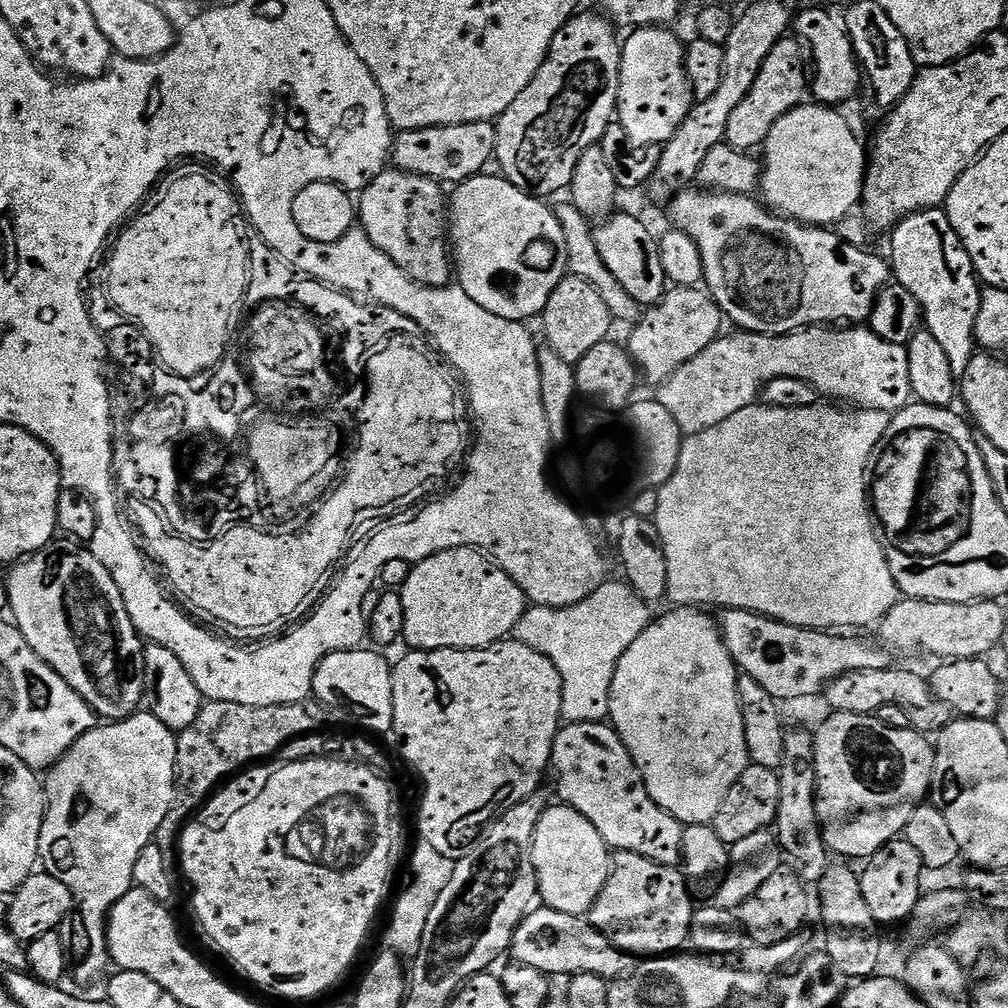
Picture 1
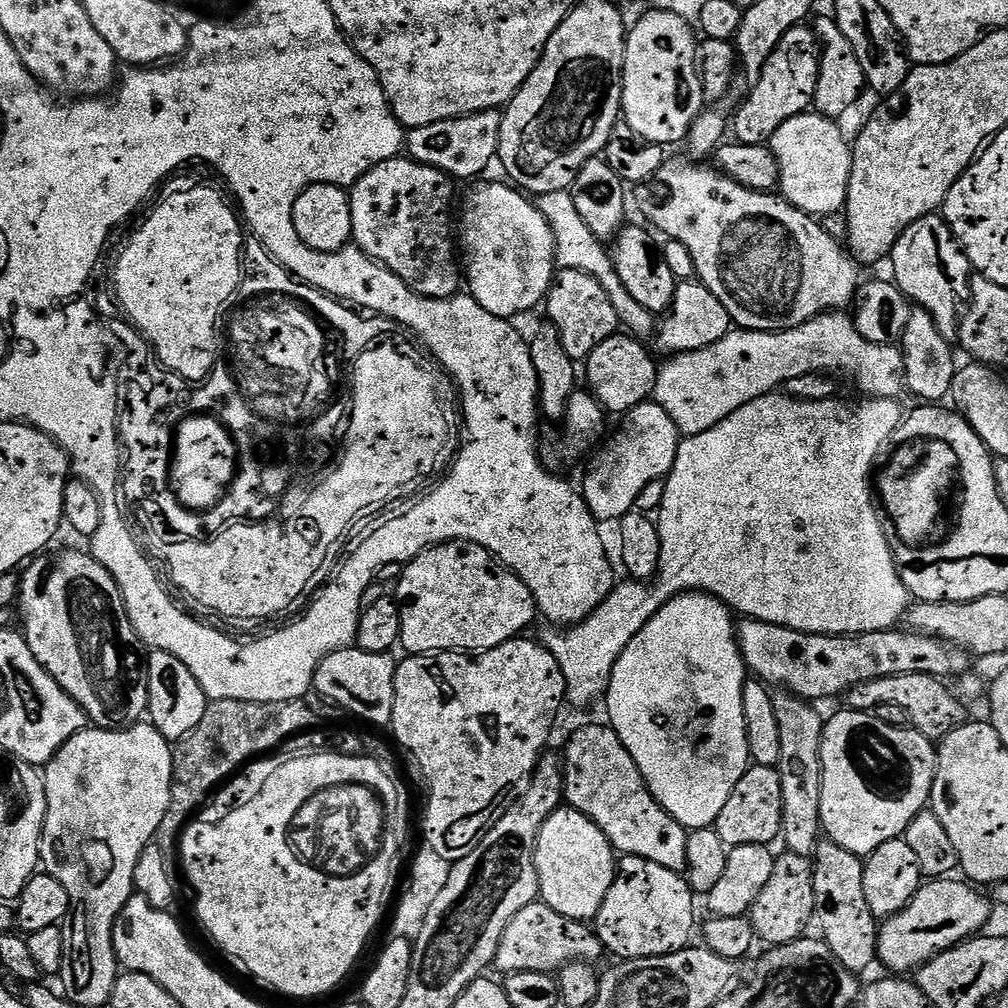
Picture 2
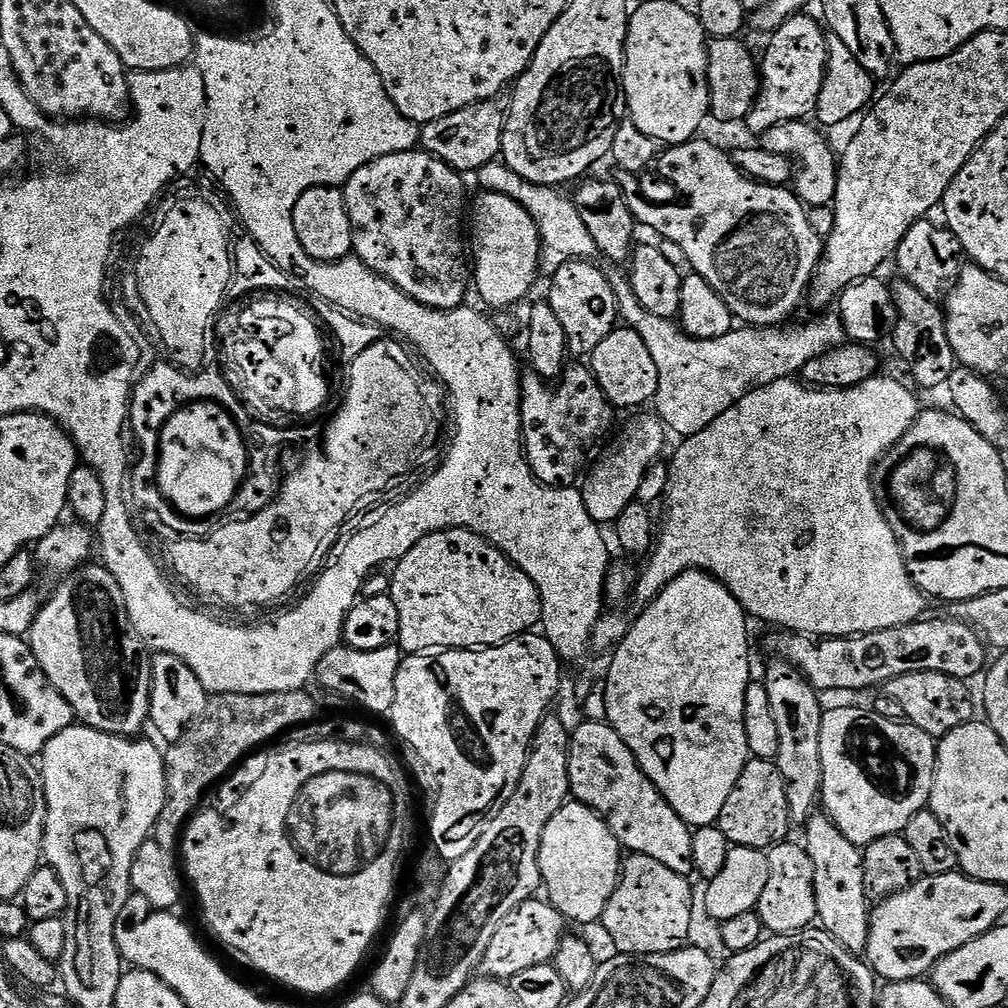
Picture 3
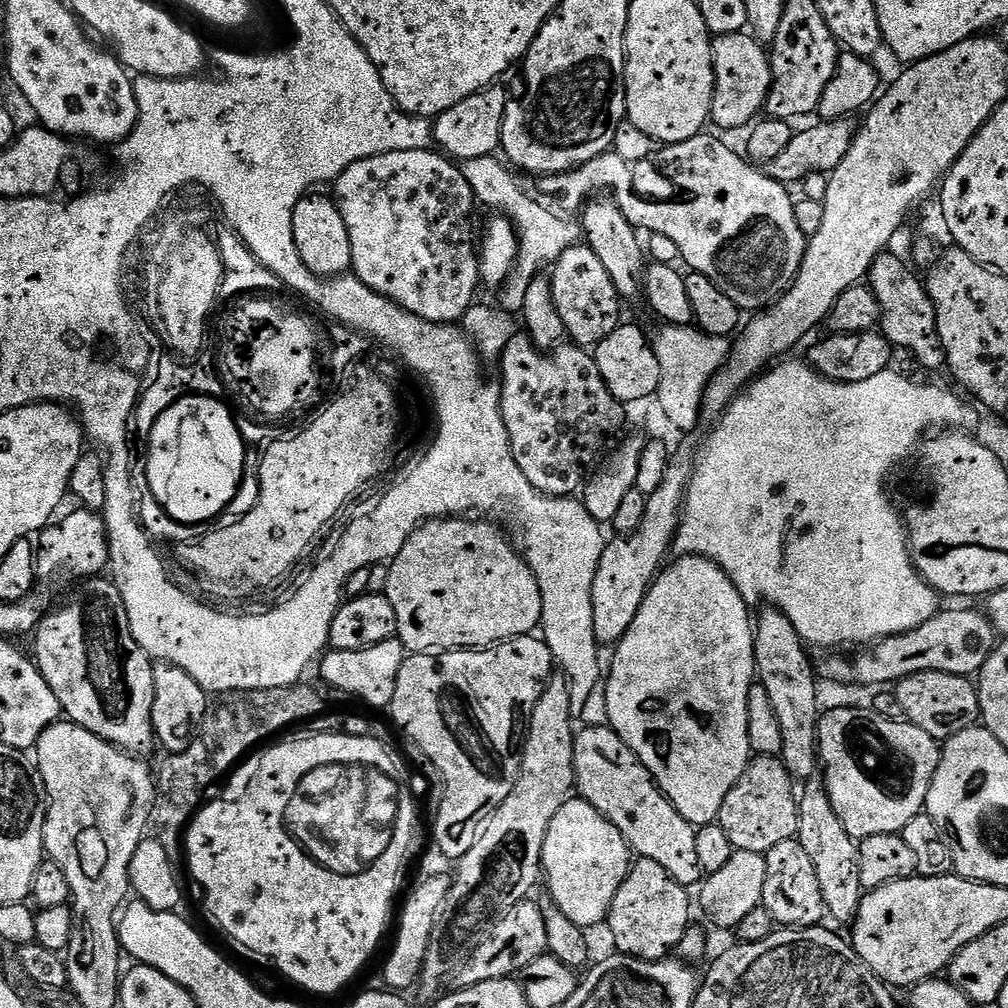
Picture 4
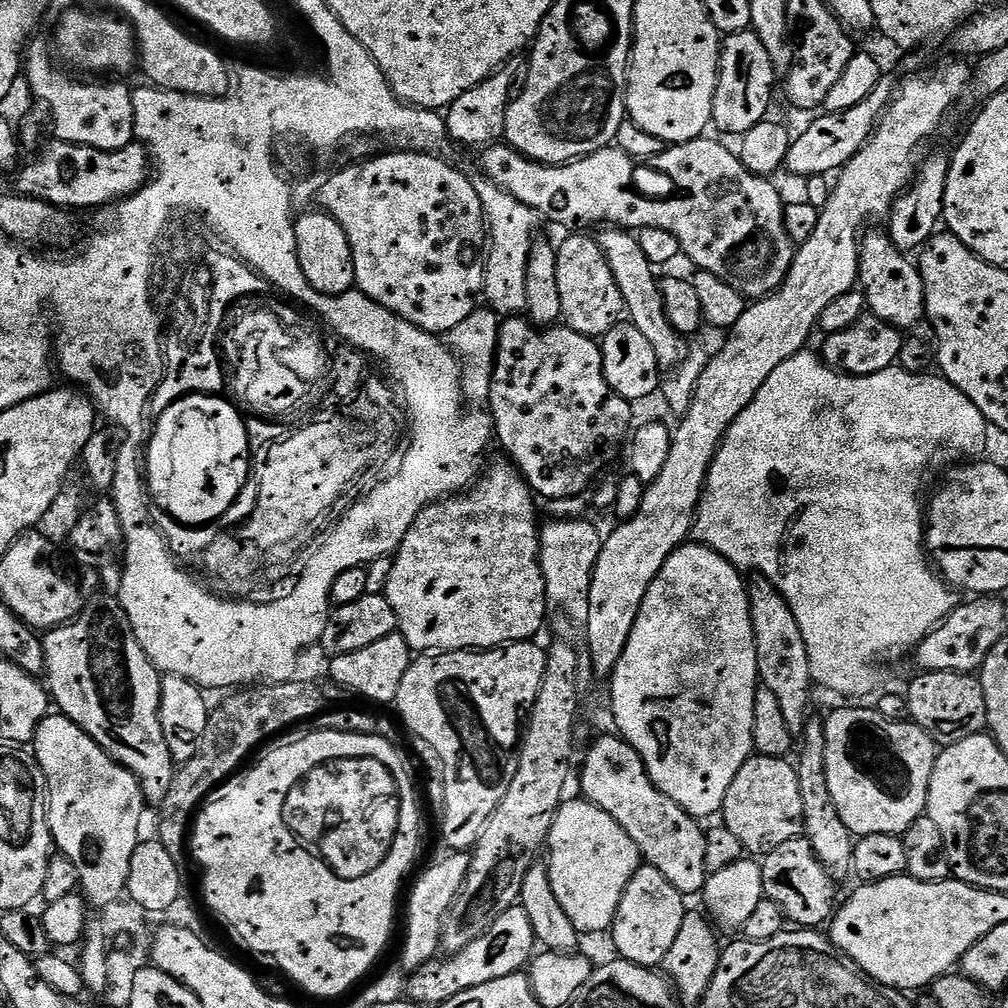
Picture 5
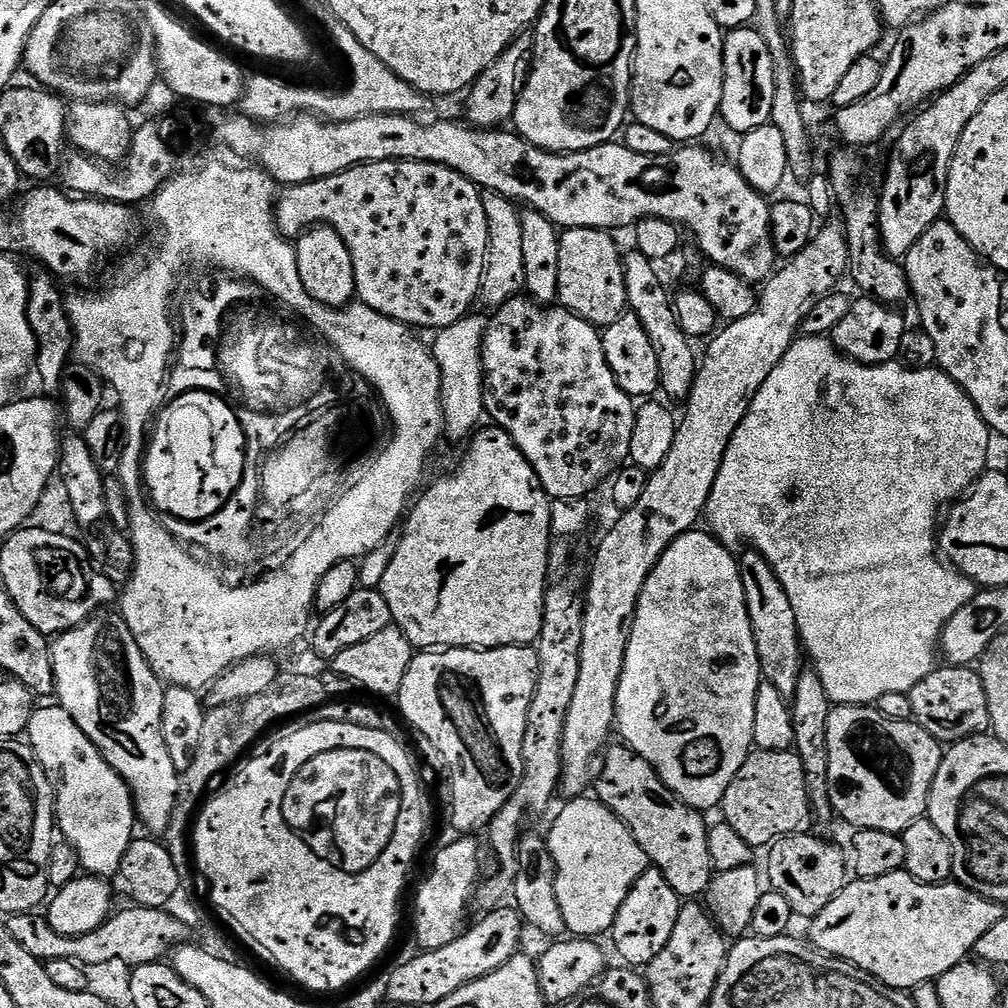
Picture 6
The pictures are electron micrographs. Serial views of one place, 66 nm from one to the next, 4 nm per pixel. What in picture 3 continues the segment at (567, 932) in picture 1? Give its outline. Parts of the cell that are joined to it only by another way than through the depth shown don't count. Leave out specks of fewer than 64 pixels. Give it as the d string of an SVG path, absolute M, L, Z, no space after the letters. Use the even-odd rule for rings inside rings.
M533 898L522 902L510 914L506 914L506 922L502 922L494 938L490 938L490 946L478 969L479 975L508 982L514 974L530 970L530 966L553 963L558 946L566 935L564 927L566 927L564 915L547 899Z

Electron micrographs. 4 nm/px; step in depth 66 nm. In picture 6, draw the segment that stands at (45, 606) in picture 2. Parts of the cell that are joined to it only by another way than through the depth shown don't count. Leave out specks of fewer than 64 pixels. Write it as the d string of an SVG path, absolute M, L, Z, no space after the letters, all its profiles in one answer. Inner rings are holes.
M101 610L78 627L63 632L51 641L52 665L56 679L54 693L59 707L66 709L70 718L94 742L94 746L110 762L110 766L128 784L132 801L141 825L149 828L149 833L162 834L170 826L176 799L180 793L181 773L177 772L170 750L166 750L166 738L162 738L162 702L165 685L156 677L154 670L146 662L130 626L126 626L123 616L116 610Z

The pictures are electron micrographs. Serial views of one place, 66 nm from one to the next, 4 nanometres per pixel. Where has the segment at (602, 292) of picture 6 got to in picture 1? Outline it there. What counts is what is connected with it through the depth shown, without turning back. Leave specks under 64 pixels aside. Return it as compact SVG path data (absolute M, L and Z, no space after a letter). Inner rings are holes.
M569 274L562 282L558 282L558 290L550 294L550 302L546 302L542 313L544 320L543 343L562 358L562 362L575 366L594 346L605 343L612 332L614 317L610 306L602 302L602 294L598 294L596 285L586 282L583 275Z

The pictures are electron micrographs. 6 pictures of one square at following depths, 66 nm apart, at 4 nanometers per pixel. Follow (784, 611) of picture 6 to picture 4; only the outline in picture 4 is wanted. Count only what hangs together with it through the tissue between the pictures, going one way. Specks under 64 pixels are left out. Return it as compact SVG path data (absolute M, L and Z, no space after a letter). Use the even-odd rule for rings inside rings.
M764 606L754 620L756 634L756 675L758 682L766 686L774 714L778 714L778 726L782 729L782 750L780 759L793 781L803 782L818 772L820 755L820 718L816 686L818 672L814 660L808 657L809 649L804 639L794 630L794 622L786 618L780 609Z

